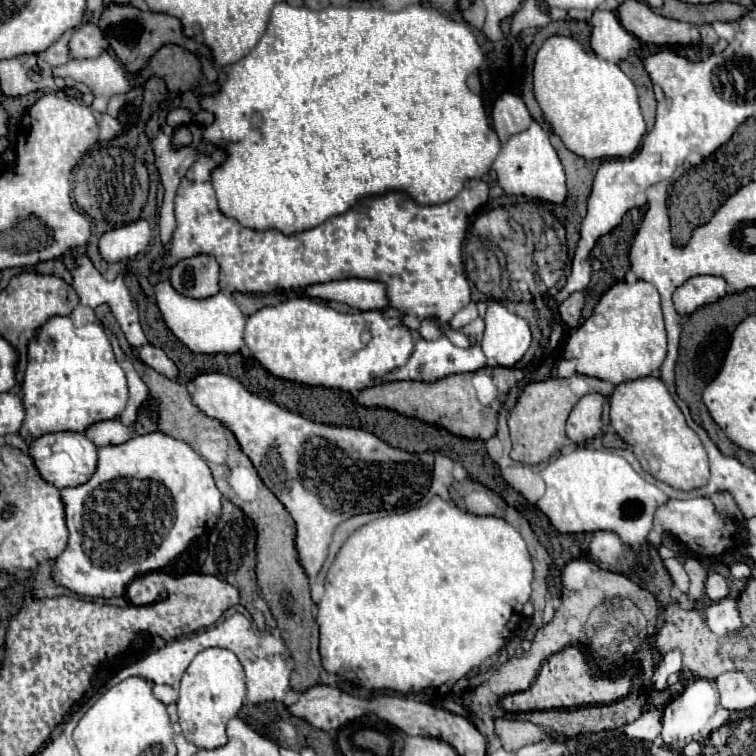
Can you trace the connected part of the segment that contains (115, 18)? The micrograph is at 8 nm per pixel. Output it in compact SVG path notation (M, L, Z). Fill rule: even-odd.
M107 4L101 18L97 20L97 28L99 32L107 38L109 46L113 48L115 56L123 62L123 66L127 68L129 74L137 76L145 66L147 62L151 60L151 56L161 48L165 46L167 42L169 44L177 44L177 46L183 46L195 54L203 54L203 56L209 56L209 50L203 46L203 44L197 44L195 40L187 38L181 30L181 22L173 16L167 16L167 14L155 14L155 12L143 12L131 4Z

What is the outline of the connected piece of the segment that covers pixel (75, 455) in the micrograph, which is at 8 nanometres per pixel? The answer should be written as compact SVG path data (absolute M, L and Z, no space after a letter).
M77 432L43 434L29 444L29 456L33 458L33 464L39 470L41 478L57 486L59 490L67 486L85 484L97 468L97 446L91 440L87 440L85 434L77 434Z

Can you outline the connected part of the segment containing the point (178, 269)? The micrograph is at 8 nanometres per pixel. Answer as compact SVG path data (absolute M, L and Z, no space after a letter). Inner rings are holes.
M193 256L181 260L171 270L171 286L187 298L209 298L215 296L219 288L219 264L213 256Z

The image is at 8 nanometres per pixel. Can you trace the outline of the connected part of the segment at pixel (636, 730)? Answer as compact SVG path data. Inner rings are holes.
M657 708L645 710L635 722L625 724L625 726L623 726L623 732L625 732L629 738L654 740L655 745L663 746L662 738L657 737L661 734L661 716L663 716L663 712L657 710Z

